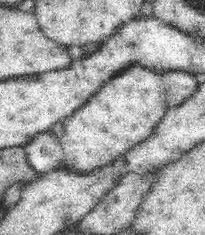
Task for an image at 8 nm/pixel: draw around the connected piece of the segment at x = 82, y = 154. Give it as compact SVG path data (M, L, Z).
M138 64L126 66L91 98L62 121L64 134L60 138L65 154L63 167L82 175L114 164L120 156L148 142L170 108L162 75Z

